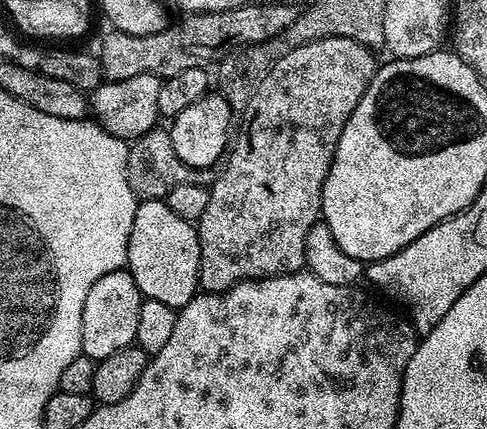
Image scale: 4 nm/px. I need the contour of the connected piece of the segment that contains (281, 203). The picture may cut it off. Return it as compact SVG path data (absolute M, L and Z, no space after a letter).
M350 38L311 40L294 50L285 52L283 58L277 60L272 65L272 69L258 81L254 94L242 109L244 121L241 124L239 121L234 143L226 156L226 163L219 169L216 181L208 188L210 202L206 202L206 210L202 213L202 218L198 222L200 233L200 288L203 291L227 292L229 288L244 280L265 280L271 276L288 276L291 272L298 272L304 268L306 234L310 230L310 226L314 226L321 219L322 186L326 182L326 174L332 165L334 150L338 146L338 138L342 138L342 126L346 126L346 118L350 118L350 114L354 114L354 106L358 106L358 102L362 102L362 94L366 94L366 86L370 86L378 67L378 60L375 60L372 56L375 56L373 49L362 46Z

